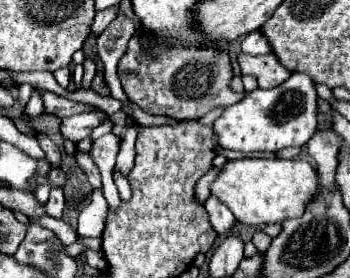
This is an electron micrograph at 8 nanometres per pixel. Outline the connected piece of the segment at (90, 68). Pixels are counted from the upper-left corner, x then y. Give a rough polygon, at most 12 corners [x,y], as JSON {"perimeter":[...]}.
{"perimeter":[[89,58],[83,62],[81,89],[91,87],[96,64]]}

